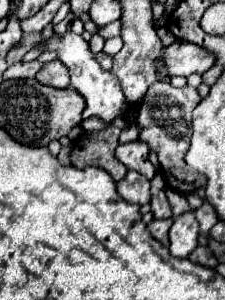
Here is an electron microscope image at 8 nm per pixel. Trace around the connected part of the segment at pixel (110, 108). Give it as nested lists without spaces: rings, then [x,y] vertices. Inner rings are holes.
[[[64,33],[64,35],[52,35],[46,39],[46,49],[48,51],[56,51],[58,53],[58,59],[68,67],[70,71],[70,87],[74,91],[78,91],[84,101],[86,101],[86,107],[82,111],[82,119],[90,119],[90,117],[98,117],[102,123],[110,125],[122,111],[122,105],[124,105],[124,93],[120,89],[120,83],[118,79],[110,73],[110,71],[104,71],[98,61],[94,59],[94,55],[90,53],[90,47],[88,47],[88,41],[82,37],[82,35],[76,35],[76,33]]]

